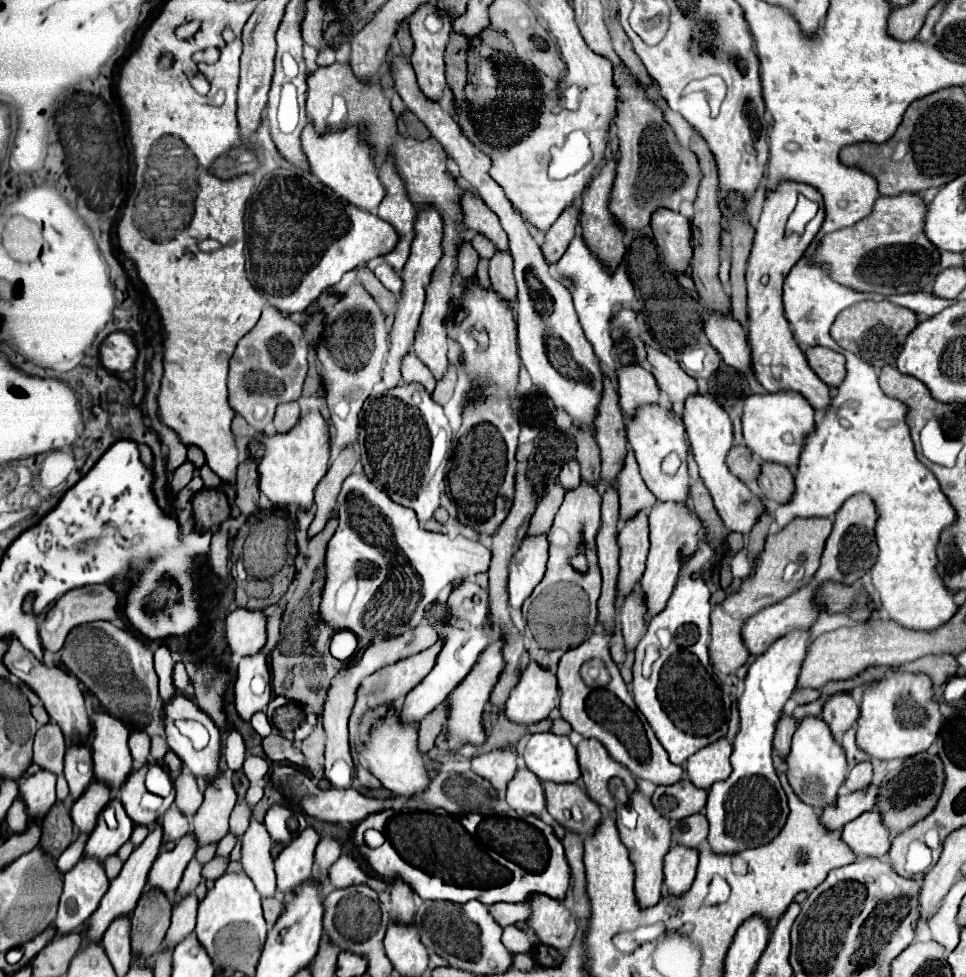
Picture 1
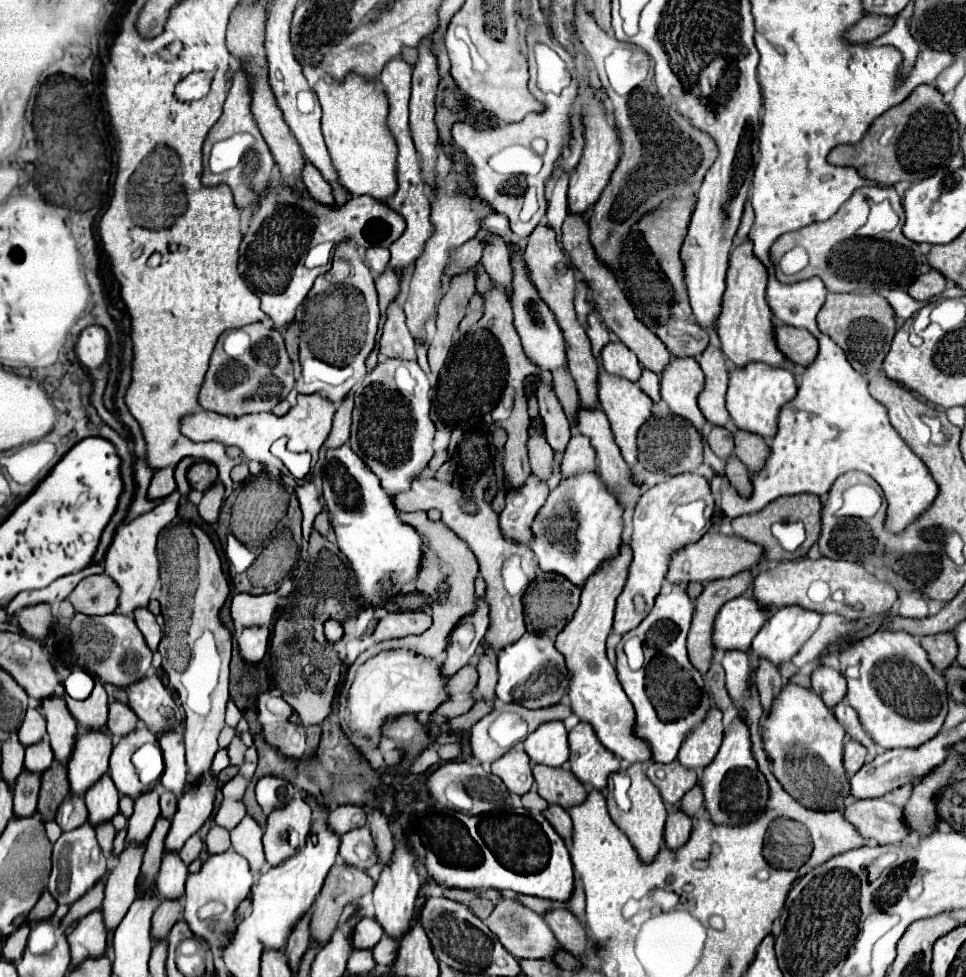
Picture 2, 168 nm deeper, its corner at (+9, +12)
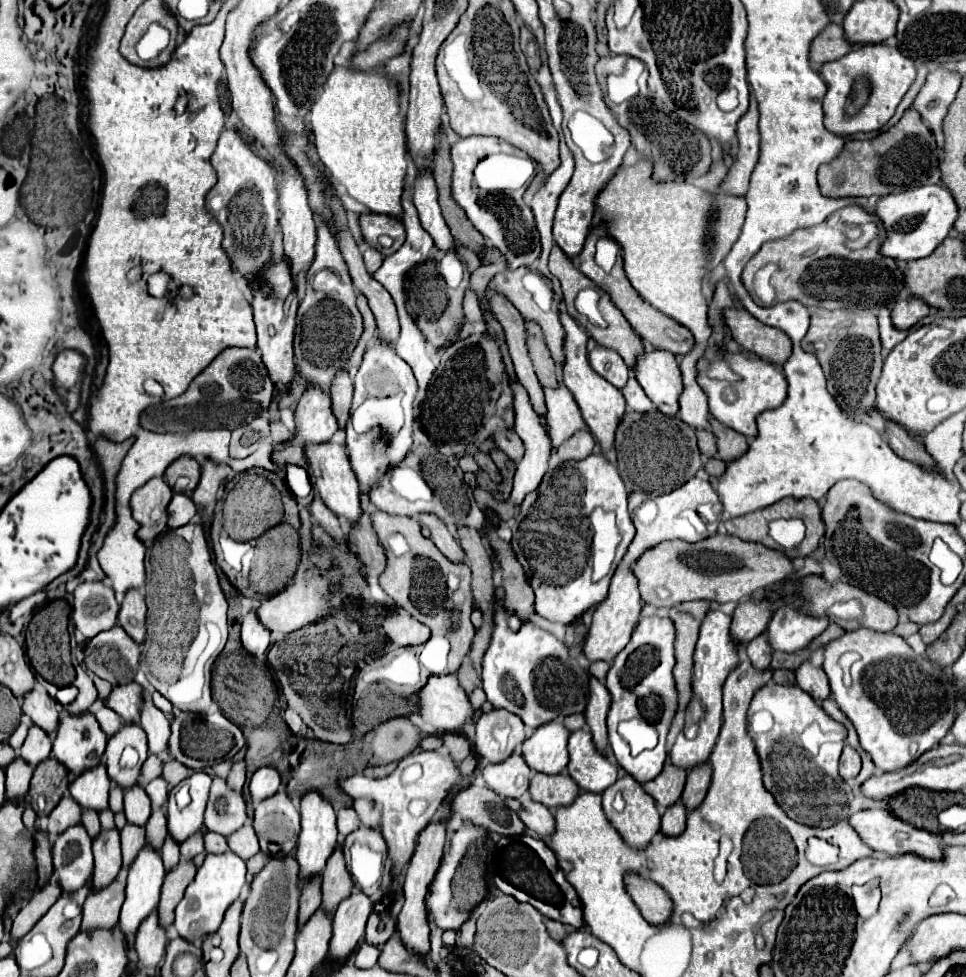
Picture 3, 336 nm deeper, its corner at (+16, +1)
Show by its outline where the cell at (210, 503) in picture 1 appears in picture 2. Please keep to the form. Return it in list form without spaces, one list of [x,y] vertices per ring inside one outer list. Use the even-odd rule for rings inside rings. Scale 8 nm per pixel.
[[[197,461],[195,465],[189,467],[187,479],[189,479],[191,489],[195,489],[199,493],[205,493],[207,489],[211,489],[215,485],[217,469],[211,463],[207,463],[207,461]]]

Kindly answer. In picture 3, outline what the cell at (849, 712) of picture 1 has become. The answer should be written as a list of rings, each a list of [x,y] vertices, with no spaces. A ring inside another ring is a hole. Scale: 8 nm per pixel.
[[[810,660],[802,662],[796,670],[796,684],[806,690],[816,702],[822,702],[824,698],[830,696],[830,686],[828,686],[828,678],[824,674],[822,668],[816,668],[810,664]]]

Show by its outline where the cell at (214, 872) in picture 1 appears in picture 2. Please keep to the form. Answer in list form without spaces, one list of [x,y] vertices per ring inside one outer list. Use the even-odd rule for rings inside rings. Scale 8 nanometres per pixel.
[[[213,825],[207,839],[205,839],[205,845],[207,845],[207,853],[213,855],[213,853],[223,853],[231,847],[229,843],[229,831]]]

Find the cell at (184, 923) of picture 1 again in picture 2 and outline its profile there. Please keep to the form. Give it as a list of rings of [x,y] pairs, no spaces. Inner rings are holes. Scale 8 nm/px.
[[[165,853],[161,871],[157,875],[157,893],[161,899],[175,899],[179,901],[185,895],[185,881],[187,881],[187,867],[179,859],[177,853]]]

